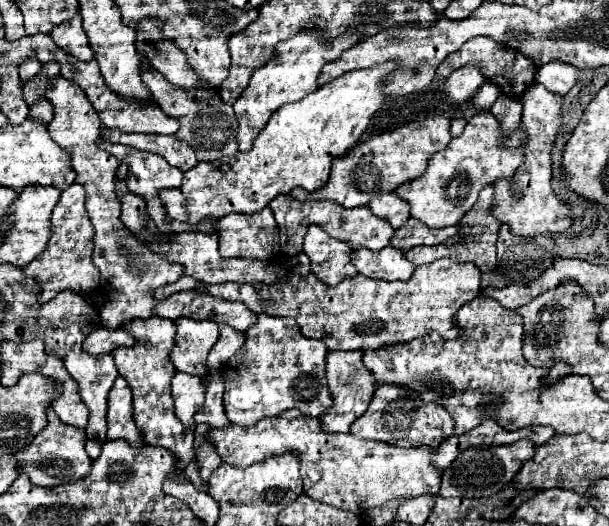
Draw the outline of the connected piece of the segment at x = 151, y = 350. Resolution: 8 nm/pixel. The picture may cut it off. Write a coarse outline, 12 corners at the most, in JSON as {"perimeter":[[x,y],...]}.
{"perimeter":[[168,319],[124,323],[132,347],[110,355],[134,395],[144,443],[194,459],[194,431],[174,415]]}

